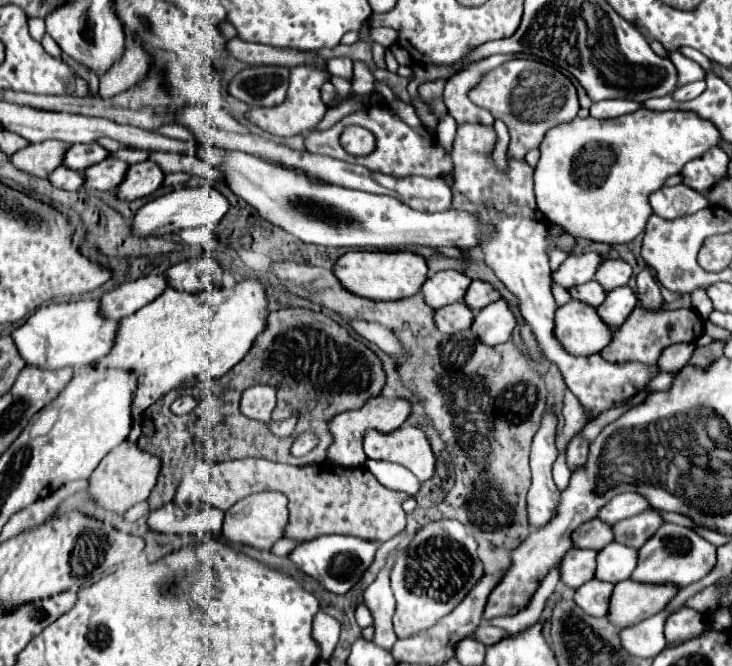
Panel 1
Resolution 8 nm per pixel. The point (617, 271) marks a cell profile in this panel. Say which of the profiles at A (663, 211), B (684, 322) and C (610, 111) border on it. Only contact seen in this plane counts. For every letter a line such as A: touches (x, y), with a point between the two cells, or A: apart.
A: apart
B: apart
C: apart

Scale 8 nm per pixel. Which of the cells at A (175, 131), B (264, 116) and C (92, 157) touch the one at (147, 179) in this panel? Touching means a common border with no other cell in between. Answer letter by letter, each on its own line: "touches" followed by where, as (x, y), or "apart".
A: apart
B: apart
C: apart

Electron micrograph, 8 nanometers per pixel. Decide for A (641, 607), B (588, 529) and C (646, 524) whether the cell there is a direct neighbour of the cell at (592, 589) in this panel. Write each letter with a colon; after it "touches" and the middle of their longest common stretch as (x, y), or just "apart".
A: touches (609, 600)
B: apart
C: apart

